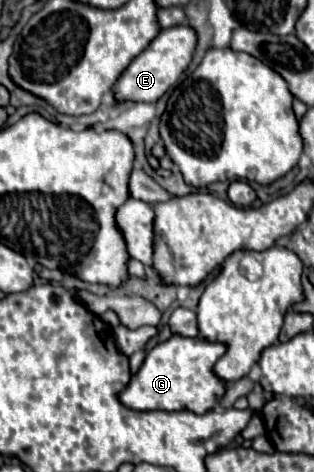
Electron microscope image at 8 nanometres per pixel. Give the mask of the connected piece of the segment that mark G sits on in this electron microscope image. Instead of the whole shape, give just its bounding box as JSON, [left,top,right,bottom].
[120,336,226,414]

